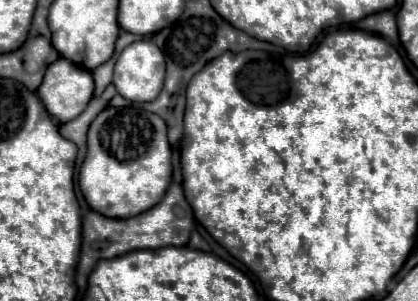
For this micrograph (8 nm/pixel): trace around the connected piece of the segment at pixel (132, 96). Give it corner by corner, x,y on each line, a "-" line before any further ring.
152,41
128,45
116,61
114,85
128,101
154,101
164,85
166,63
162,51

